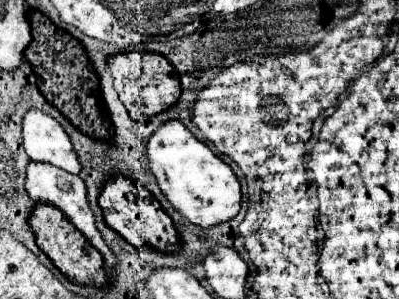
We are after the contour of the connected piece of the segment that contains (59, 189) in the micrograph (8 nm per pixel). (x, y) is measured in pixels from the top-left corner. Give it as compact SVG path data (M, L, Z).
M29 162L29 164L27 164L27 182L25 182L25 186L27 186L27 192L29 192L29 196L31 196L33 200L37 200L37 202L41 202L41 204L49 204L49 206L59 208L59 210L65 214L65 218L67 218L81 234L85 234L85 238L89 240L89 244L93 244L93 246L103 254L107 268L111 268L111 270L117 270L117 268L119 268L119 262L117 262L115 254L109 250L109 246L107 246L105 240L101 238L101 232L99 232L97 226L95 226L95 216L93 216L93 212L91 212L91 208L89 208L89 202L87 202L87 190L85 190L85 184L83 184L83 180L81 180L79 176L69 174L69 172L61 170L61 168L49 166L49 164Z

